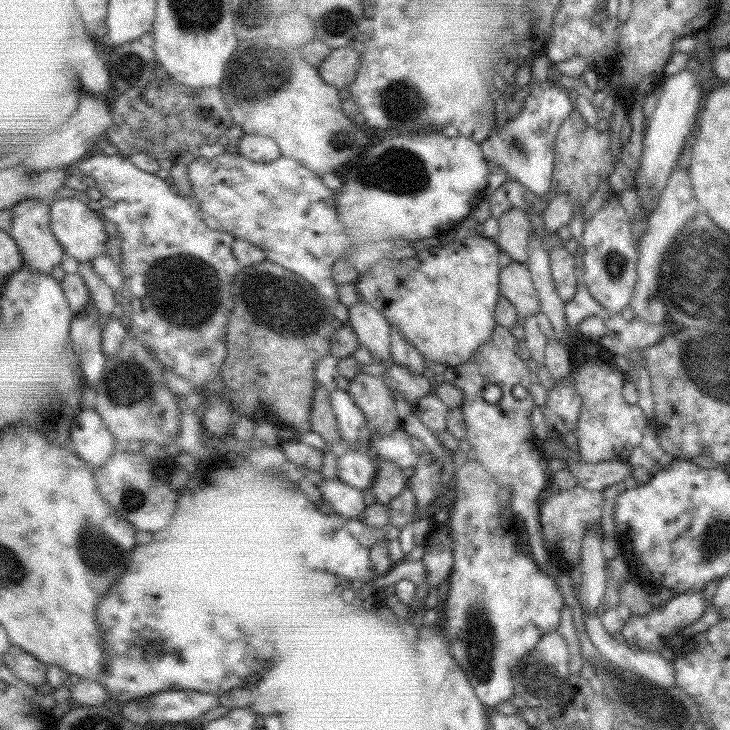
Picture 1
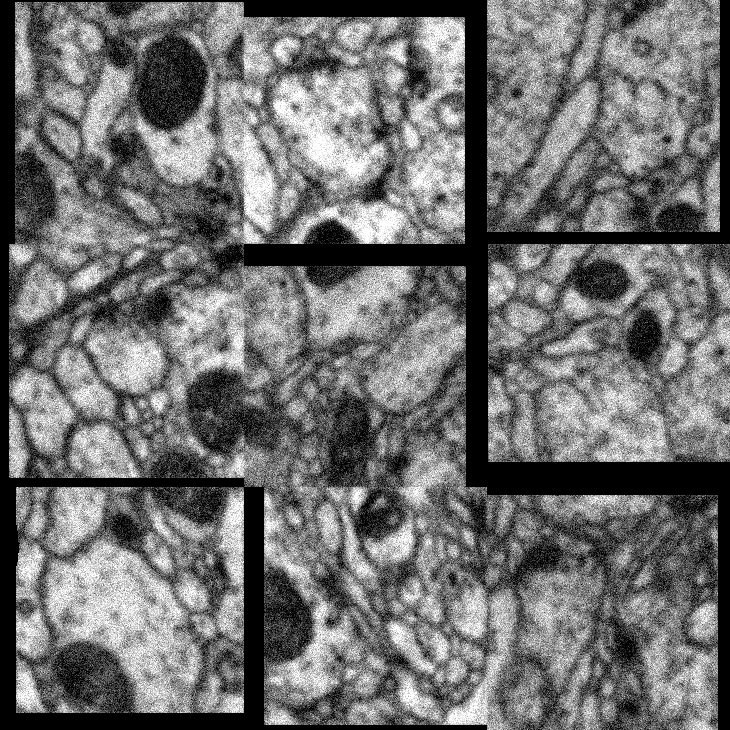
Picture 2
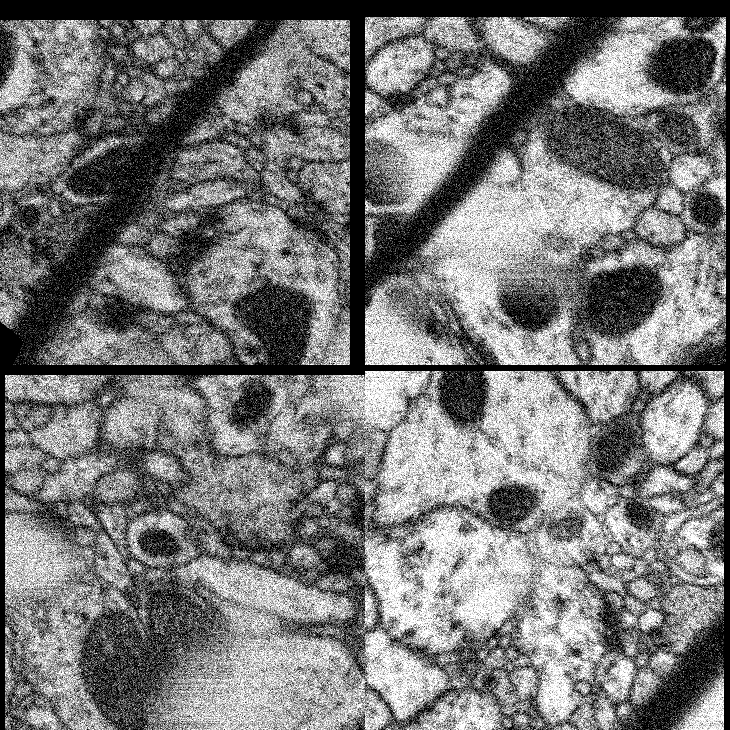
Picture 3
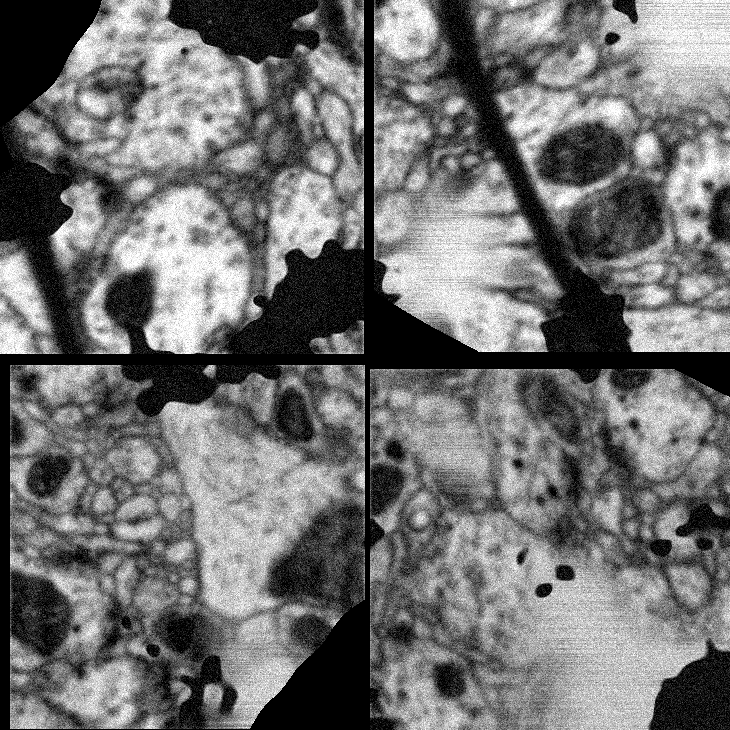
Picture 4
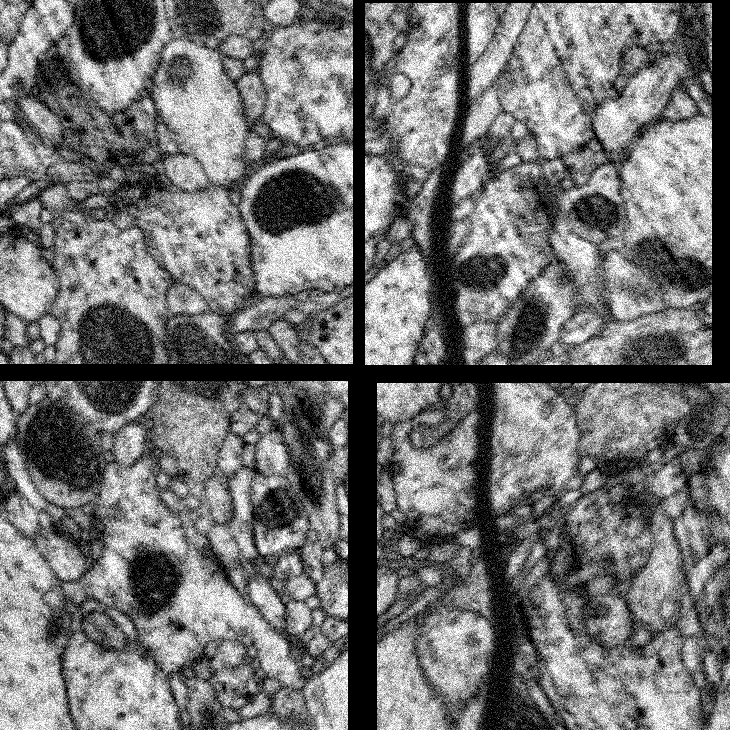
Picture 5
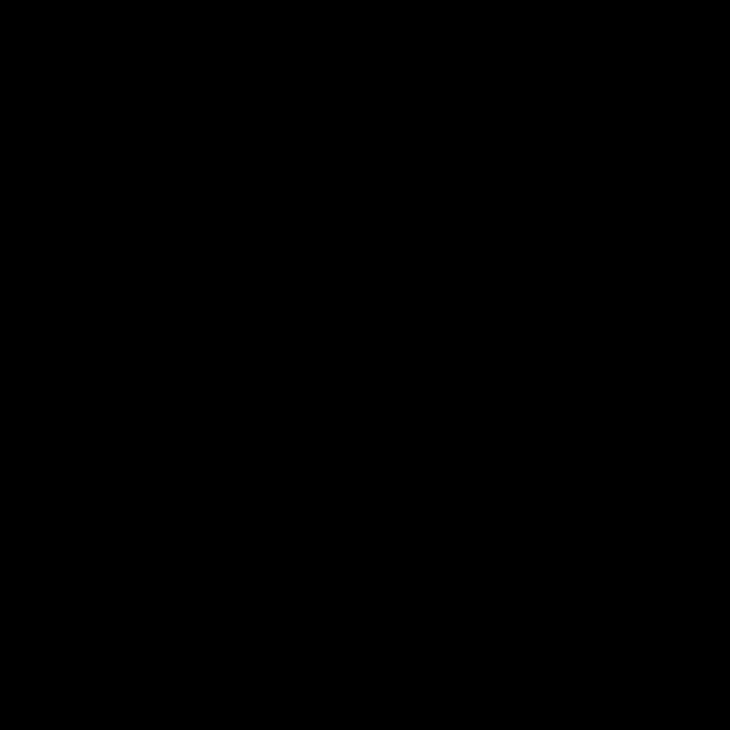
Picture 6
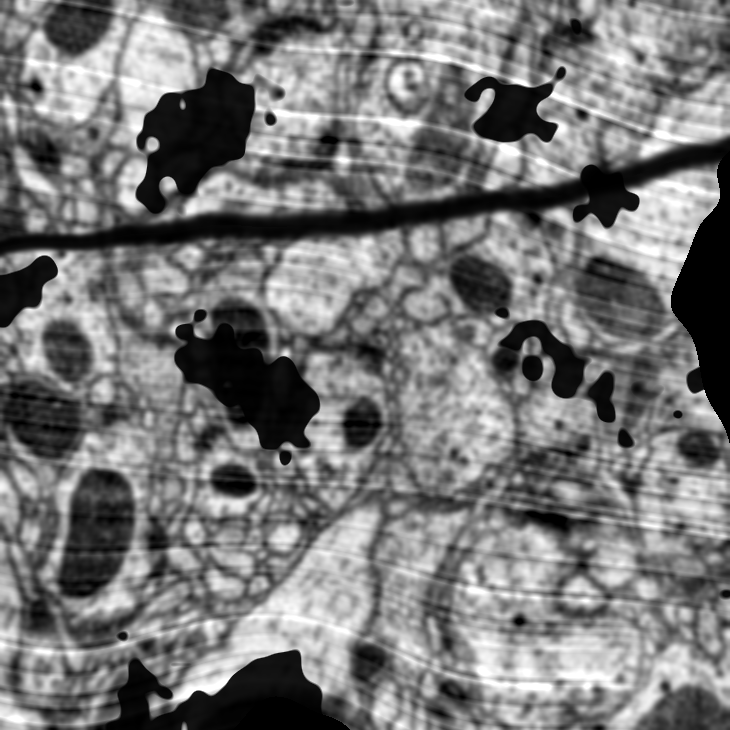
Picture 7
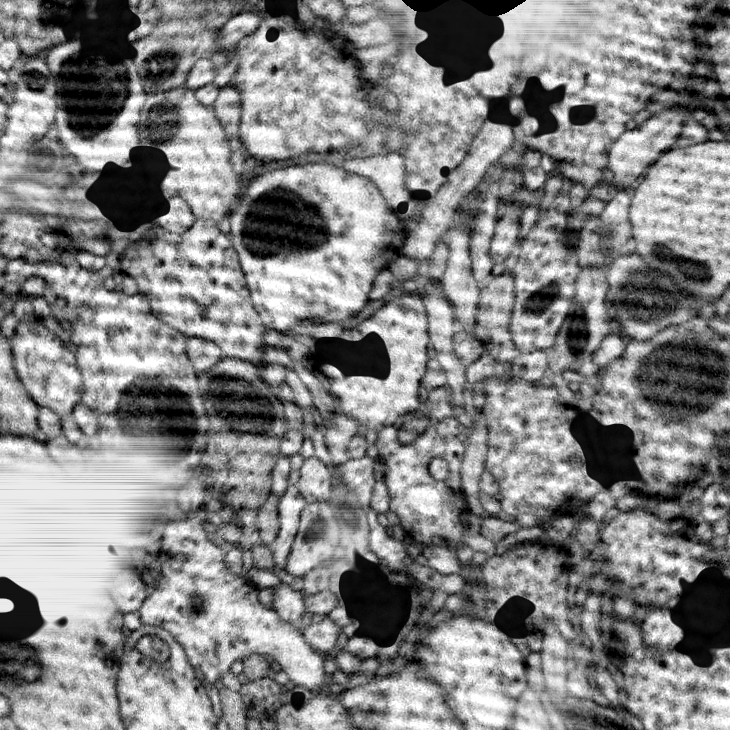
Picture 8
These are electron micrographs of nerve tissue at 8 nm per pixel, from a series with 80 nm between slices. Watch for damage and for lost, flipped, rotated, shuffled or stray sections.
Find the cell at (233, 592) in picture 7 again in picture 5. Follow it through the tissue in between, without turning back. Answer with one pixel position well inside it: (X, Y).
(270, 604)

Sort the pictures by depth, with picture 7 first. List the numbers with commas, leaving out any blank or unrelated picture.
7, 4, 2, 5, 8, 1, 3

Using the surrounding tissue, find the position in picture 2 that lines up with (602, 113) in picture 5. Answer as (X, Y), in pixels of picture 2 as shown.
(691, 132)

